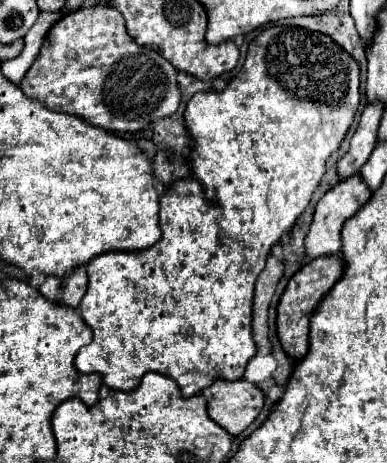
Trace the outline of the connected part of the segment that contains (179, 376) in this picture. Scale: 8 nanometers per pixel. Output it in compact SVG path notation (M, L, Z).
M270 27L264 29L248 47L248 55L244 61L244 67L240 69L240 73L228 83L228 87L224 91L208 91L208 93L196 93L186 107L184 119L186 119L186 127L196 143L194 147L194 155L192 155L192 179L182 179L170 185L170 189L162 195L160 199L160 227L162 227L162 239L146 249L146 251L134 251L132 255L120 253L120 255L98 255L96 259L92 259L86 265L88 271L88 291L80 303L82 311L82 319L92 327L92 343L84 345L78 355L76 355L76 369L82 373L98 373L104 379L104 385L110 389L118 389L118 391L132 391L138 387L140 379L144 373L154 371L154 373L162 373L172 377L182 395L196 395L202 393L208 399L208 413L210 417L224 427L230 435L240 435L244 429L248 429L248 425L258 417L260 409L264 407L264 393L250 381L240 379L240 381L216 381L222 379L220 371L224 371L226 365L240 365L246 367L246 363L256 355L256 343L252 339L252 295L254 295L254 283L258 279L258 275L262 273L266 258L270 255L270 249L278 242L281 237L292 229L292 225L296 223L296 219L302 215L302 211L308 207L314 189L318 187L322 175L326 173L326 161L328 157L338 151L340 143L344 141L358 103L360 103L360 67L358 63L338 45L332 43L332 39L328 39L326 35L320 33L312 33L306 31L302 27Z

